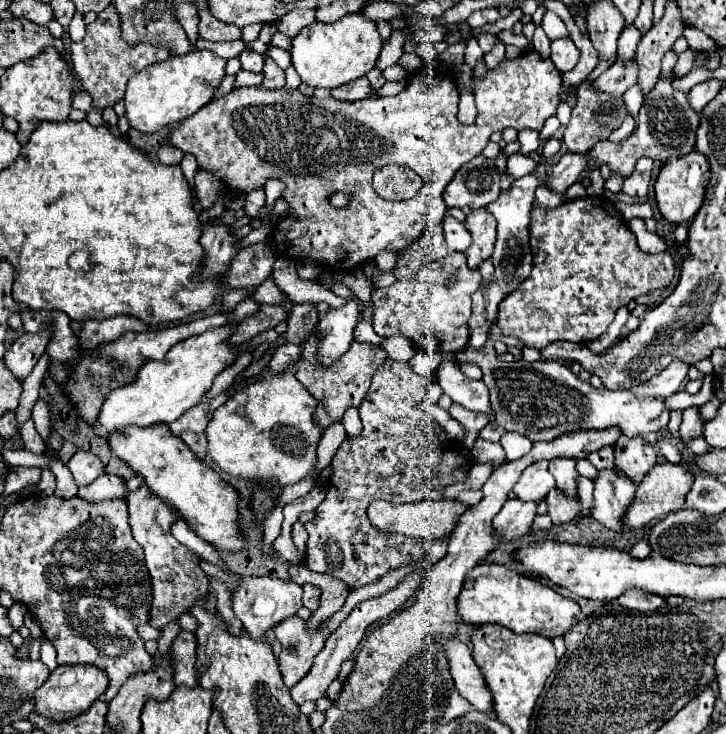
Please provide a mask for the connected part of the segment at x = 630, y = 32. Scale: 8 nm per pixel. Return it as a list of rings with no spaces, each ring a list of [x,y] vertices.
[[[626,26],[618,40],[618,62],[630,62],[636,56],[636,46],[640,42],[640,32],[634,26]]]

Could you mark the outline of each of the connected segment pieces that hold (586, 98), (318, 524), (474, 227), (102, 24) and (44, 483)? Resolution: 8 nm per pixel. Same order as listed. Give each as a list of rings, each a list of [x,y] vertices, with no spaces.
[[[582,82],[578,88],[578,94],[574,98],[574,108],[572,108],[572,120],[564,130],[564,144],[568,146],[570,152],[586,152],[590,150],[598,140],[604,140],[610,136],[612,130],[616,130],[622,120],[628,116],[624,100],[622,98],[610,98],[608,94],[594,92],[590,82]]]
[[[386,360],[374,372],[372,386],[360,404],[362,432],[348,436],[332,458],[332,476],[324,502],[314,510],[314,520],[306,524],[308,548],[304,566],[316,572],[328,572],[344,580],[350,588],[360,588],[378,580],[388,570],[420,560],[432,542],[402,534],[376,530],[366,516],[366,508],[374,500],[392,504],[440,500],[440,490],[466,476],[466,468],[458,468],[466,458],[454,444],[448,444],[444,430],[418,404],[422,402],[422,378],[408,362]]]
[[[482,208],[474,210],[468,214],[464,222],[466,230],[472,234],[472,244],[466,250],[468,256],[468,266],[476,270],[484,260],[488,260],[494,252],[494,242],[496,242],[496,230],[494,230],[494,216]]]
[[[108,6],[98,14],[98,20],[86,26],[86,36],[80,42],[72,42],[70,46],[70,60],[76,76],[84,84],[86,92],[90,92],[94,106],[96,108],[106,108],[114,106],[114,102],[124,98],[126,82],[130,76],[138,74],[146,66],[166,60],[170,52],[166,48],[154,48],[152,44],[136,44],[128,46],[120,38],[120,24],[118,24],[118,14],[114,6]]]
[[[41,468],[41,478],[37,484],[37,492],[41,496],[54,494],[56,487],[55,476],[49,468]]]

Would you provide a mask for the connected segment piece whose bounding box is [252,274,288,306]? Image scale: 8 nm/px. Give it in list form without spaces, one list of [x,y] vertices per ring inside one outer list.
[[[271,274],[269,278],[257,288],[252,298],[260,304],[280,306],[288,296],[277,287]]]

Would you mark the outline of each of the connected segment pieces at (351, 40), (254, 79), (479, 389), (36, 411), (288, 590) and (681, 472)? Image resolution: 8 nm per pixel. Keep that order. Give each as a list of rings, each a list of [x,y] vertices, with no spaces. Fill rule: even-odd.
[[[346,14],[344,18],[324,24],[314,22],[306,26],[292,40],[292,66],[304,84],[312,88],[328,88],[334,90],[346,82],[362,78],[376,64],[376,58],[382,50],[382,40],[372,20],[362,18],[360,14]]]
[[[240,70],[236,74],[236,82],[234,82],[234,88],[244,88],[244,86],[260,86],[262,84],[262,72],[246,72],[246,70]]]
[[[444,358],[438,366],[436,376],[444,394],[448,394],[454,402],[462,404],[468,410],[490,414],[486,384],[482,380],[470,380],[454,360]]]
[[[38,398],[32,410],[32,419],[34,420],[37,432],[45,443],[48,440],[51,431],[50,415],[48,412],[49,409],[46,402],[41,398]]]
[[[234,574],[234,578],[238,578],[238,590],[234,590],[234,594],[232,594],[232,610],[242,620],[242,624],[250,632],[250,636],[256,640],[262,638],[270,626],[276,626],[278,622],[282,622],[290,616],[296,616],[296,612],[302,608],[300,586],[292,580],[286,582],[286,580],[272,578],[272,576],[246,578],[246,576],[238,576],[238,574]]]
[[[670,462],[656,464],[642,478],[642,482],[638,484],[634,500],[630,502],[628,510],[624,510],[622,526],[624,528],[630,528],[630,530],[638,530],[638,528],[644,528],[652,520],[662,520],[666,514],[684,508],[684,496],[688,494],[692,482],[694,482],[692,472],[686,466],[682,466],[682,464],[670,464]]]

